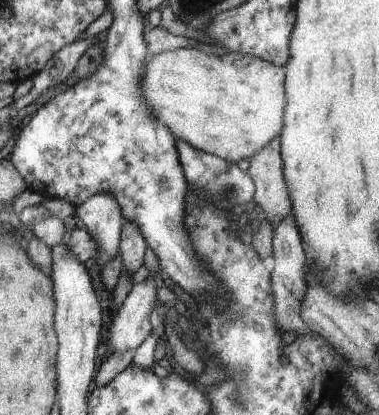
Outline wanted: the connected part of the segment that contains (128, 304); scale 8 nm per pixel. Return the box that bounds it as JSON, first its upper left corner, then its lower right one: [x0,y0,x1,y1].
[108,276,157,352]

